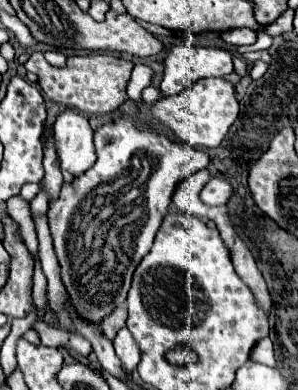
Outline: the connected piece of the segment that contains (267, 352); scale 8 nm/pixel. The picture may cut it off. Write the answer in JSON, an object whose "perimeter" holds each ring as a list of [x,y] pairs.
{"perimeter":[[[268,337],[260,339],[260,341],[254,345],[254,349],[252,349],[252,353],[250,353],[250,359],[258,361],[258,363],[262,363],[262,365],[270,365],[270,367],[274,367],[274,365],[276,365],[276,359],[274,359],[272,341],[270,341]]]}

